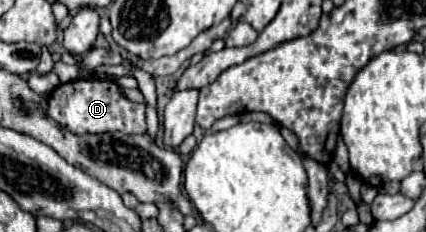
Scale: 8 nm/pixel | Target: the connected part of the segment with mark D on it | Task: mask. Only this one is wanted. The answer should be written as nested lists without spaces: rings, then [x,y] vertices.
[[[73,80],[67,84],[59,84],[49,94],[47,116],[57,124],[65,126],[73,134],[103,134],[103,132],[125,132],[125,134],[145,134],[145,108],[147,104],[131,102],[123,96],[121,88],[113,80]]]

